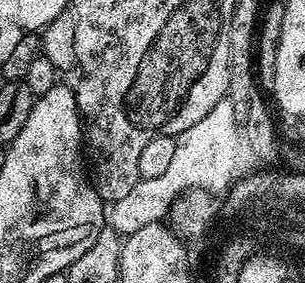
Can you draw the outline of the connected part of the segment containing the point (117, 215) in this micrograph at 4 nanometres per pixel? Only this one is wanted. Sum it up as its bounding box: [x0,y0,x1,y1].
[108,101,246,237]

